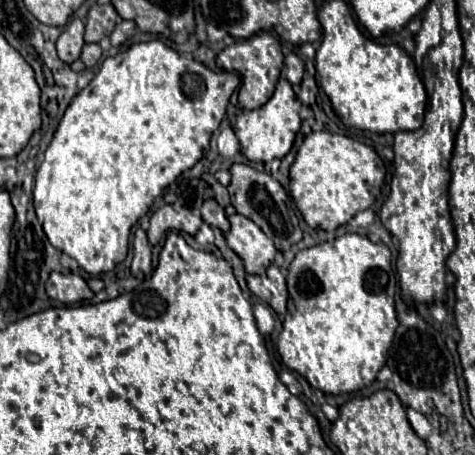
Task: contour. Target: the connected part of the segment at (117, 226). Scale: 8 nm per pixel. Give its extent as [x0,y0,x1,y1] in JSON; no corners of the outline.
[33,40,240,276]

